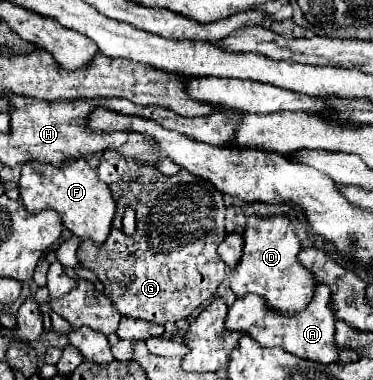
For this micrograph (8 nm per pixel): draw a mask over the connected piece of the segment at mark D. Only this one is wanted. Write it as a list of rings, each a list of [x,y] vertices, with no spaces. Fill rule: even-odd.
[[[249,216],[243,232],[245,244],[239,264],[231,270],[231,290],[237,298],[243,294],[259,294],[265,298],[265,306],[275,308],[281,314],[295,316],[301,312],[315,292],[315,278],[301,264],[297,264],[297,254],[301,250],[299,238],[295,234],[295,226],[285,216],[257,218]]]

